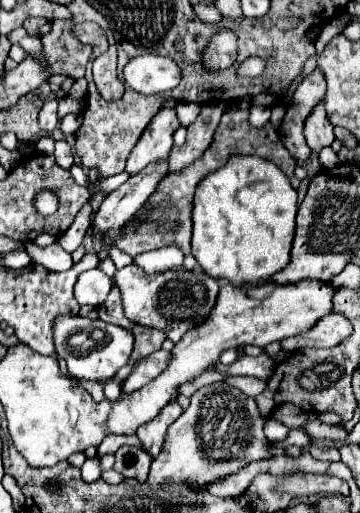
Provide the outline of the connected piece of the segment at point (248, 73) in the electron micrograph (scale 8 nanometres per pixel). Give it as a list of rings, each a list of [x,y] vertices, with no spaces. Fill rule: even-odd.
[[[249,56],[237,70],[237,74],[241,78],[249,77],[255,78],[255,76],[261,76],[265,70],[265,60],[259,58],[259,56]]]

